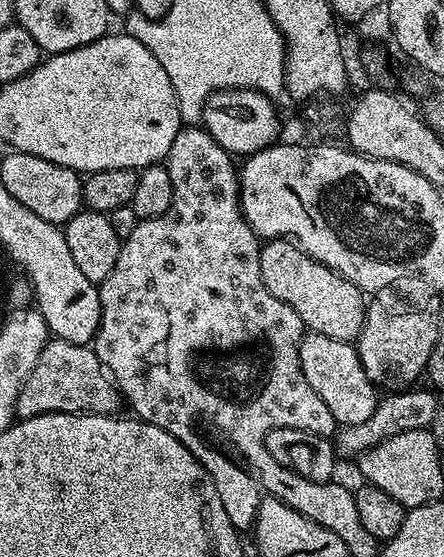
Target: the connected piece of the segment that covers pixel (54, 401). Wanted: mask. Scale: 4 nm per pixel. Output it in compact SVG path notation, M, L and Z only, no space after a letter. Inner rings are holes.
M50 338L43 346L43 354L39 354L39 362L35 362L35 366L31 370L31 374L27 374L27 378L23 382L23 386L19 390L19 398L17 399L16 415L22 420L27 418L35 418L40 412L76 412L78 414L88 414L91 416L112 416L118 410L117 407L122 407L123 397L117 391L117 385L113 383L113 377L105 371L104 366L101 364L100 358L93 353L92 347L89 344L76 344L75 342L67 342L66 340L58 340Z

